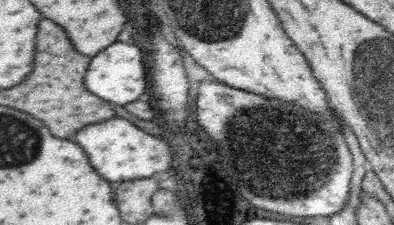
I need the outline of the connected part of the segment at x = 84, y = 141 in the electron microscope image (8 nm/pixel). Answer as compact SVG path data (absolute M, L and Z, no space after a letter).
M114 118L96 126L86 126L84 130L80 130L80 134L76 134L76 142L88 152L88 158L96 172L110 182L152 178L159 172L166 172L172 166L173 154L168 136L152 136L124 118Z

